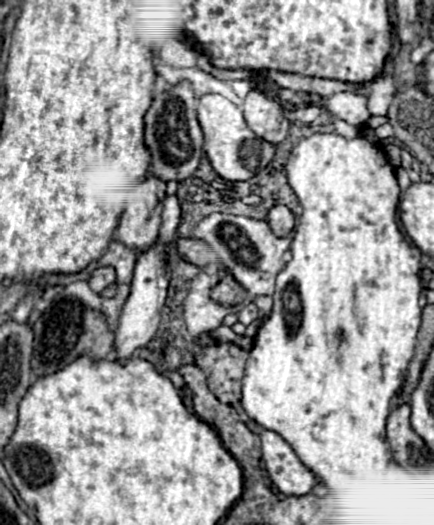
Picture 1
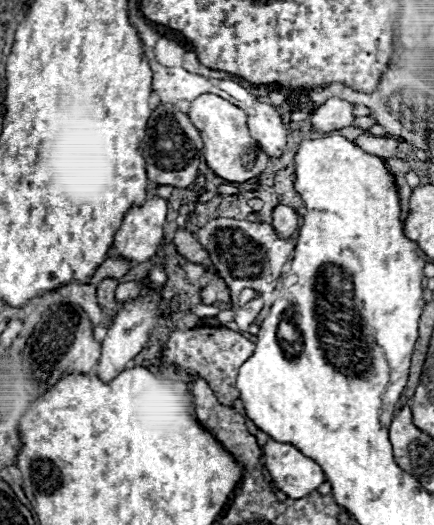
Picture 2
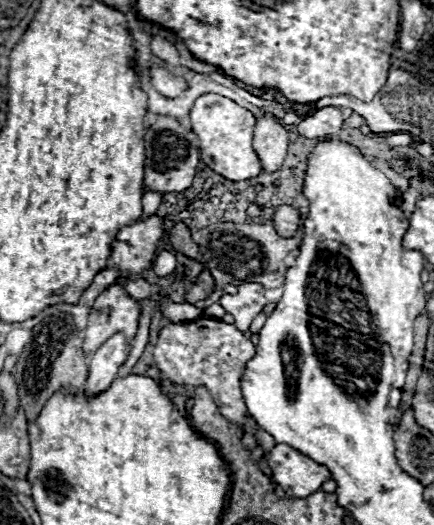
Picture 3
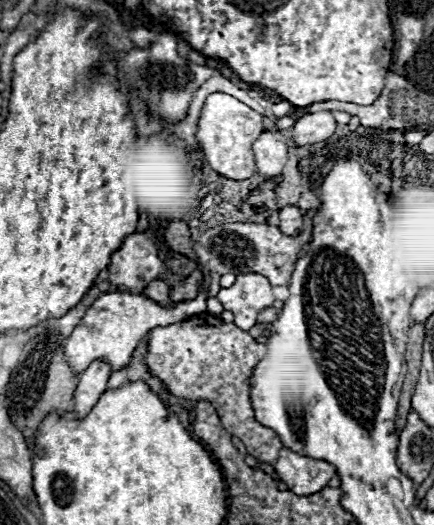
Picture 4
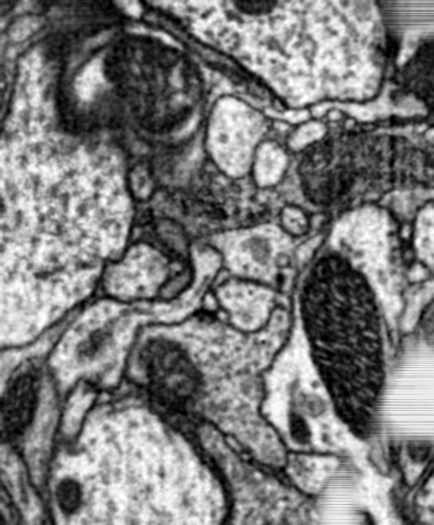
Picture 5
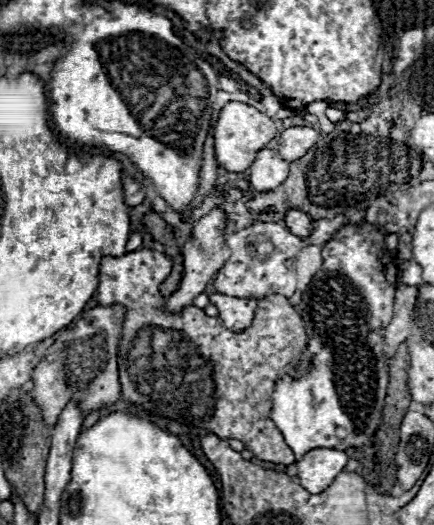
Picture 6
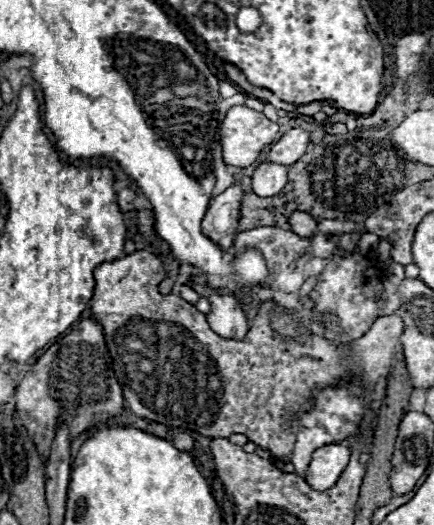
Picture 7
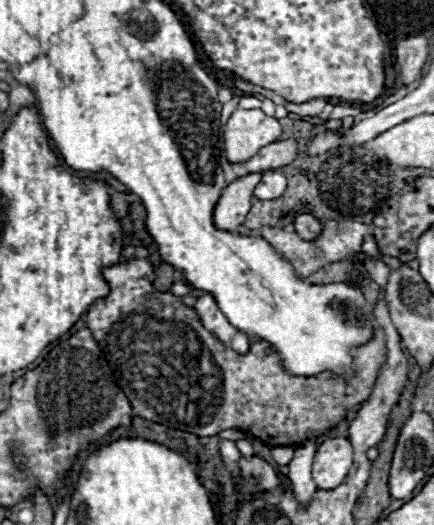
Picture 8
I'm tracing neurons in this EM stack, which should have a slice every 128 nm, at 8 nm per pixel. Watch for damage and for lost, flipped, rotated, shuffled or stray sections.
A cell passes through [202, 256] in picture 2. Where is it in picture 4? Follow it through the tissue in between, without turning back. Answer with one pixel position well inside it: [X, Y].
[177, 236]

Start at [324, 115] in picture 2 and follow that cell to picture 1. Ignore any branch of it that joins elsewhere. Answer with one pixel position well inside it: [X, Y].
[353, 108]

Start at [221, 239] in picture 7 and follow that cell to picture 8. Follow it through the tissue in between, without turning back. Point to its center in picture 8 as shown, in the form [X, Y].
[234, 203]

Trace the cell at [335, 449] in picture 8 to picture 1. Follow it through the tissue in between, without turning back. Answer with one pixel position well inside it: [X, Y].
[287, 473]

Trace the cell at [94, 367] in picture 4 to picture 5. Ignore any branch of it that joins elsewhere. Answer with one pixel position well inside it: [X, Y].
[82, 399]

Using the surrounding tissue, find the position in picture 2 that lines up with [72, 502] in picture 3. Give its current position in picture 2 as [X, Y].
[72, 502]

